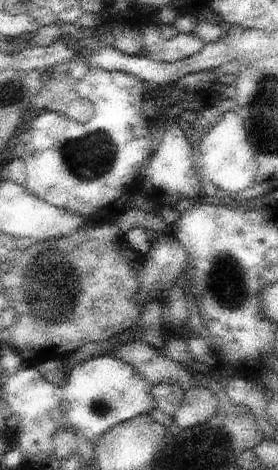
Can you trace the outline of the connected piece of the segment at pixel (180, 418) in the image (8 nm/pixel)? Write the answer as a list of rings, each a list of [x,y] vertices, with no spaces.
[[[193,385],[182,399],[178,410],[173,414],[174,421],[182,429],[199,427],[218,412],[218,398],[210,388]]]

